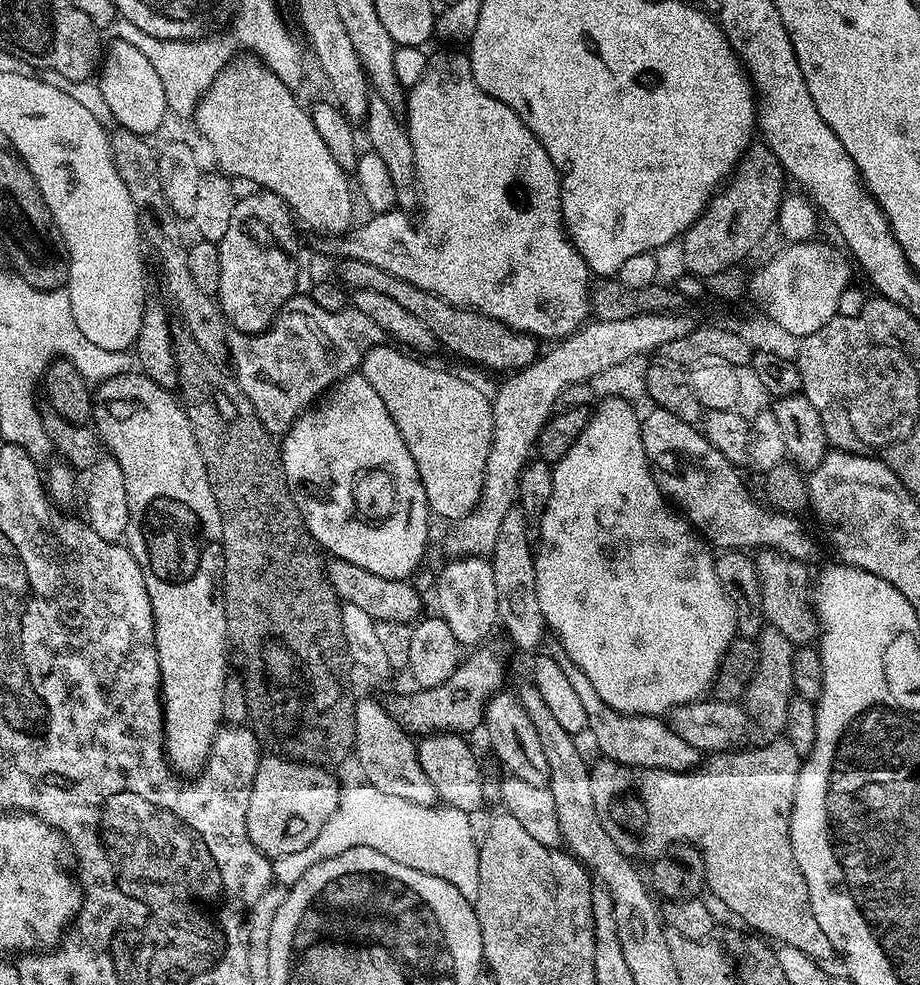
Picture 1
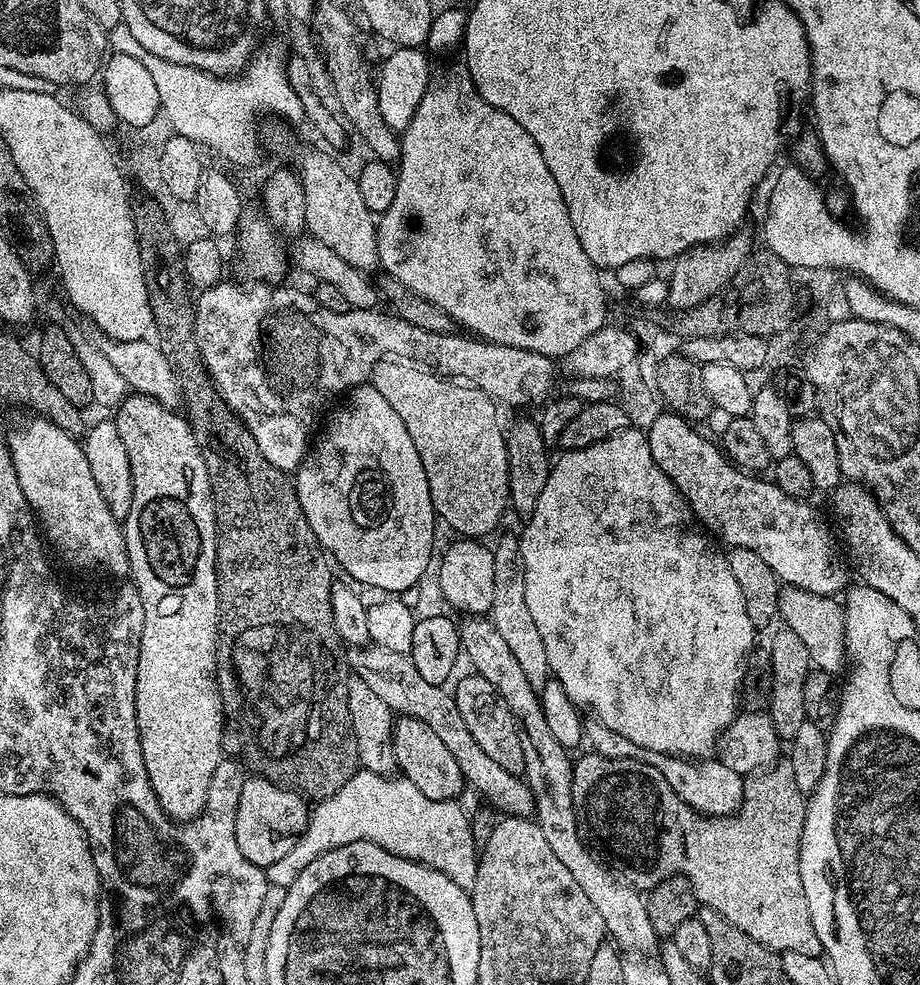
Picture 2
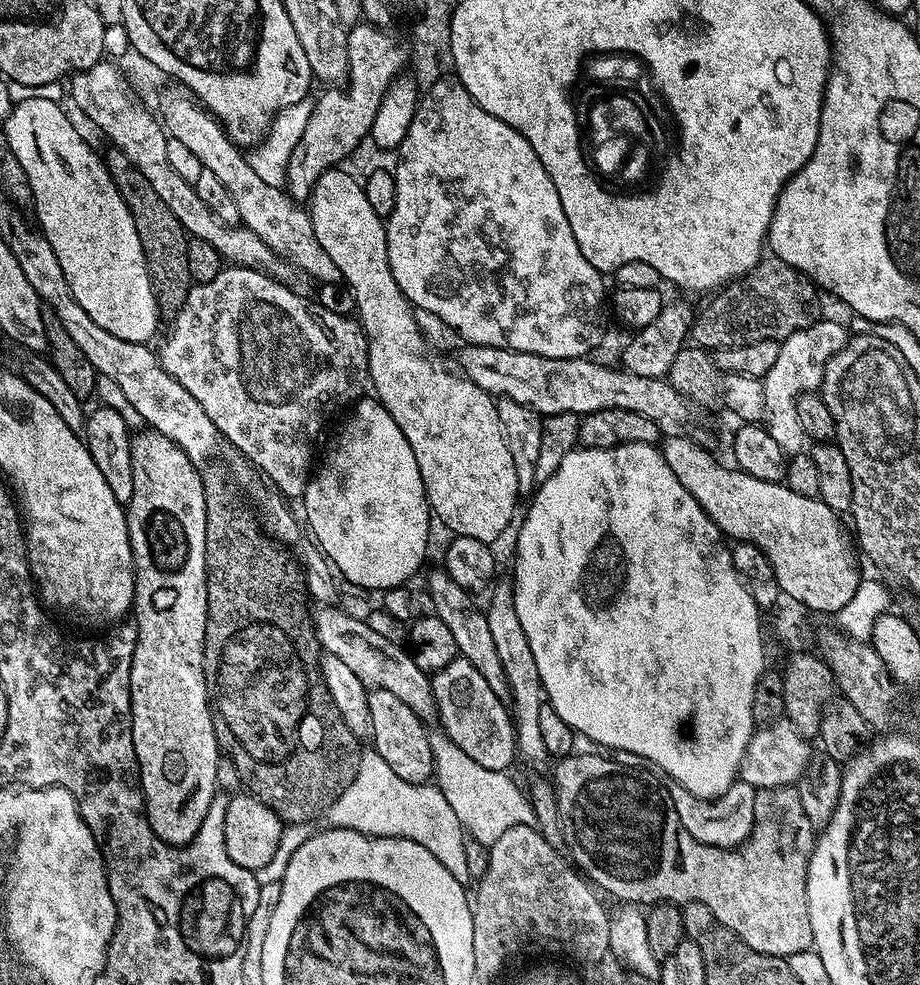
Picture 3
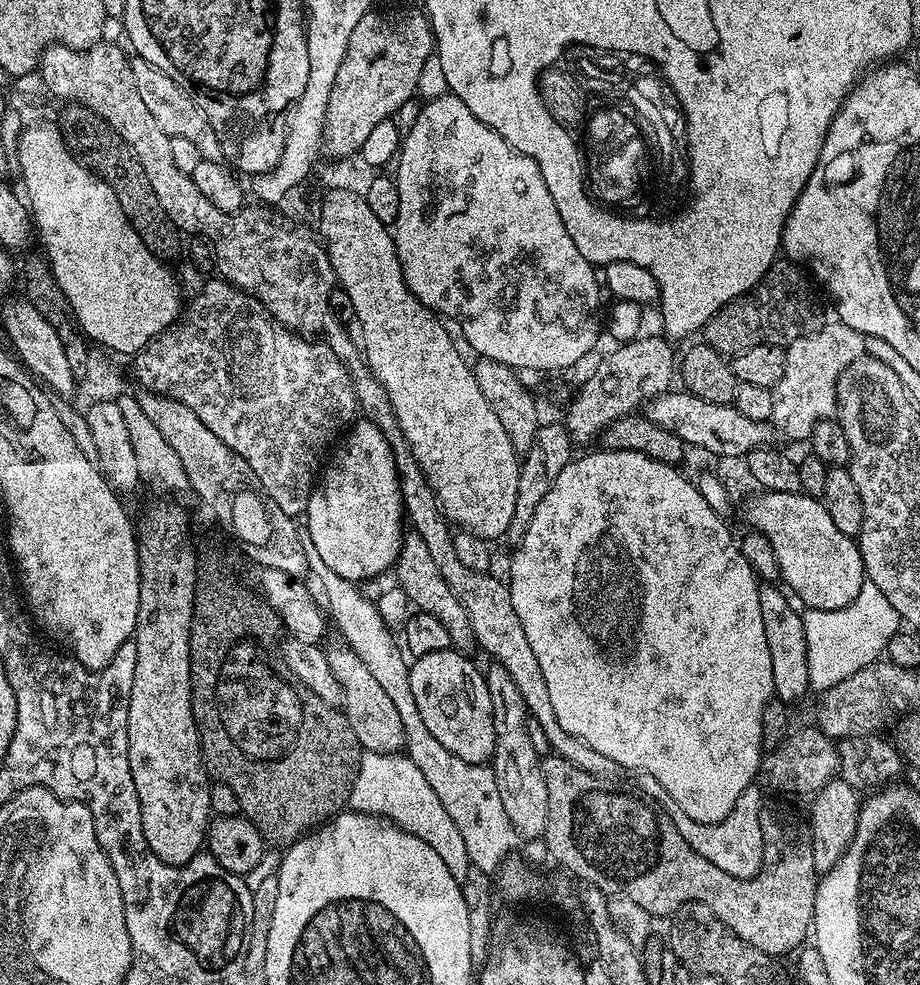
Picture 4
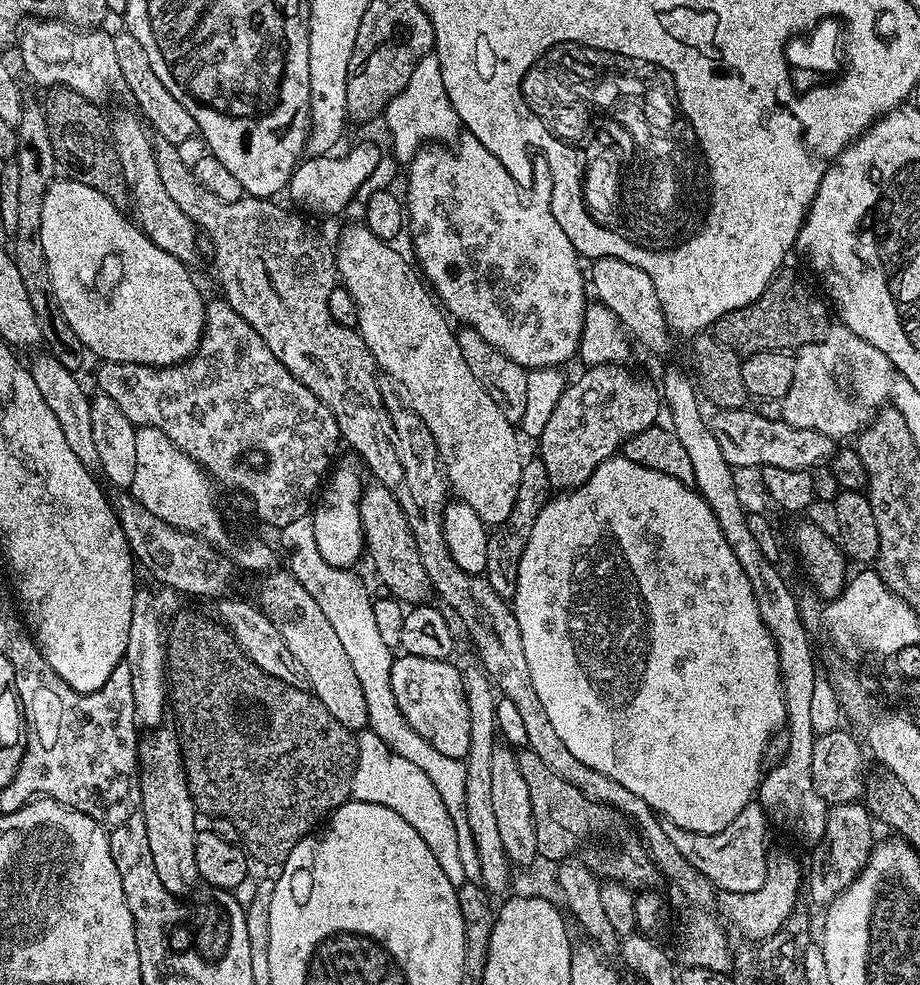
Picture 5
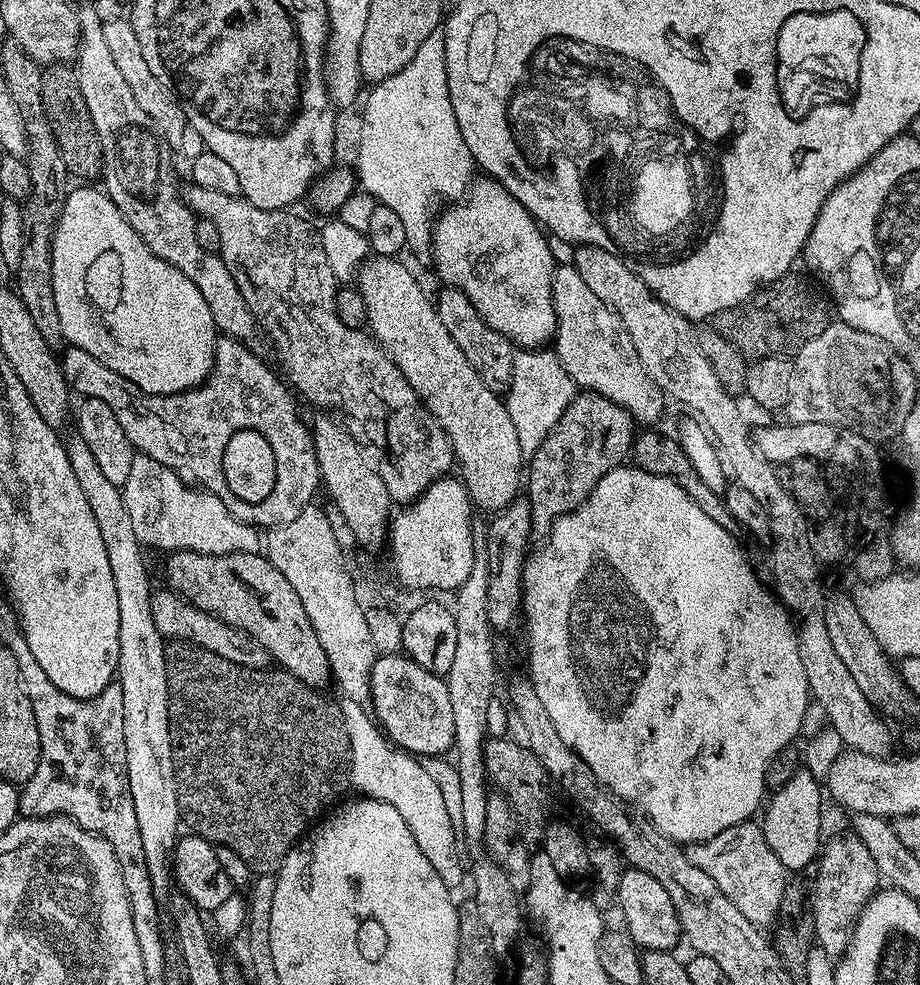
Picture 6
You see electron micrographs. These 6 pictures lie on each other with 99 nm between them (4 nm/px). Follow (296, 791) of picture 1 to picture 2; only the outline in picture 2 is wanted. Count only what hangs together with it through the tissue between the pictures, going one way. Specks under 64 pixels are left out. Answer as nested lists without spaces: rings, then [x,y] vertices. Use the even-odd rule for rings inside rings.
[[[249,775],[242,782],[242,794],[238,797],[237,814],[234,818],[234,838],[238,838],[238,850],[242,850],[246,862],[254,862],[254,866],[267,870],[274,862],[278,862],[278,858],[290,854],[294,842],[306,830],[309,815],[309,805],[299,792],[294,792],[291,788],[283,788],[264,776]]]

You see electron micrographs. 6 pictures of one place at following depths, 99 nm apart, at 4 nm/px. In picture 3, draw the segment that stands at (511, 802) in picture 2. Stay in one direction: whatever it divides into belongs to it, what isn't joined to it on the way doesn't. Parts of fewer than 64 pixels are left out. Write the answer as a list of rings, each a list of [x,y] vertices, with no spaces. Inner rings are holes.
[[[321,605],[318,610],[312,616],[313,628],[316,640],[327,655],[341,659],[367,687],[389,690],[390,694],[397,695],[426,724],[437,719],[431,677],[414,662],[403,645],[375,632],[365,619],[346,614],[337,605]]]

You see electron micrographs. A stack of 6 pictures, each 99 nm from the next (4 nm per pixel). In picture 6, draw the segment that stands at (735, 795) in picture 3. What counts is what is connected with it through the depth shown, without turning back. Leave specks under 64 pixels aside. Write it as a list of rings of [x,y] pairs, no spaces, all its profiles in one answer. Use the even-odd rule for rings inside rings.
[[[743,820],[738,826],[722,830],[722,834],[714,834],[714,838],[687,845],[684,853],[690,858],[690,866],[698,866],[702,874],[710,877],[714,886],[718,886],[718,890],[746,914],[750,923],[757,926],[777,923],[786,873],[782,862],[778,862],[778,854],[770,850],[759,823]]]

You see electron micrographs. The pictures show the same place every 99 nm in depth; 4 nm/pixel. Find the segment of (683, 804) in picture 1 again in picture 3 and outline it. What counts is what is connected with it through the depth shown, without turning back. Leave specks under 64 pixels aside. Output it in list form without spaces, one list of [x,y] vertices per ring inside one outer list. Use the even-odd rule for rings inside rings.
[[[580,750],[575,754],[559,757],[555,761],[556,773],[551,773],[550,779],[556,789],[563,847],[568,847],[569,853],[567,852],[567,855],[570,857],[571,863],[601,893],[609,892],[610,895],[617,896],[617,901],[637,906],[655,906],[659,904],[683,906],[688,902],[702,902],[702,906],[710,906],[710,914],[714,914],[714,918],[718,918],[718,922],[722,922],[722,926],[726,926],[726,930],[730,930],[742,943],[750,946],[750,950],[758,950],[762,954],[787,958],[790,954],[802,954],[802,950],[813,947],[810,910],[806,898],[806,882],[808,881],[808,867],[812,857],[812,848],[816,845],[818,832],[817,829],[813,828],[810,818],[806,818],[806,809],[802,806],[799,787],[787,784],[786,786],[759,789],[754,798],[754,826],[748,839],[739,848],[706,846],[702,842],[698,842],[698,838],[694,838],[690,834],[690,830],[686,830],[686,826],[682,826],[682,822],[678,822],[678,814],[674,810],[672,799],[669,798],[663,783],[659,784],[658,781],[652,780],[651,774],[643,772],[640,768],[632,768],[631,763],[619,764],[611,755],[596,752],[581,752]]]

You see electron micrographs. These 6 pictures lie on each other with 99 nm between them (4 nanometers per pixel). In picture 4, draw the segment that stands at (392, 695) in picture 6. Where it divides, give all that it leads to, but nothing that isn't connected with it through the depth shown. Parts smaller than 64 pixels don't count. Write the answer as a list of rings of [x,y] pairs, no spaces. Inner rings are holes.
[[[455,647],[438,650],[434,654],[422,654],[411,661],[409,672],[410,691],[414,694],[418,714],[426,727],[451,754],[465,762],[487,765],[494,754],[494,706],[490,698],[488,681],[483,671],[476,669],[472,660],[467,660],[463,651]]]

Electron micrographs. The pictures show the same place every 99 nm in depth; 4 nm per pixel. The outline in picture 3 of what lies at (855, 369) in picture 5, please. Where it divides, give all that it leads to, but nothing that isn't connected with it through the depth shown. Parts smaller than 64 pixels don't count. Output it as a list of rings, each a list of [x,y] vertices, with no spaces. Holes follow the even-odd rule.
[[[817,318],[810,326],[790,334],[786,339],[780,341],[778,358],[774,366],[763,376],[763,401],[765,412],[762,419],[762,426],[782,446],[782,450],[789,454],[796,454],[806,444],[806,437],[802,425],[798,423],[798,410],[796,409],[796,398],[803,392],[815,392],[820,387],[826,362],[838,351],[850,335],[836,320],[824,320]]]

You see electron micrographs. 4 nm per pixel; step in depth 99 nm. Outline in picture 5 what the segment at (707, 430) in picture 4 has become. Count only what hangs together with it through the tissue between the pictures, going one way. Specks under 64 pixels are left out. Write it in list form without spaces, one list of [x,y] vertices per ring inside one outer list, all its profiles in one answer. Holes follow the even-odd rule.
[[[747,407],[725,408],[715,413],[716,417],[711,417],[710,427],[714,438],[718,438],[718,446],[722,446],[722,458],[732,465],[733,469],[753,468],[759,470],[766,466],[778,466],[782,470],[798,470],[803,472],[823,465],[831,457],[834,451],[833,437],[822,434],[818,430],[806,430],[805,428],[795,428],[785,422],[785,420],[771,421],[764,418],[760,411],[752,410],[748,412]]]

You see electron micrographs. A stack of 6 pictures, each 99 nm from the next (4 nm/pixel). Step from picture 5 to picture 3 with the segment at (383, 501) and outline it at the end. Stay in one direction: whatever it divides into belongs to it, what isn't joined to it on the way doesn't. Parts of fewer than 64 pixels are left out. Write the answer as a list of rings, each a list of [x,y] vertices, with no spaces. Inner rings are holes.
[[[443,570],[432,572],[426,581],[426,587],[432,599],[432,610],[435,616],[450,629],[450,635],[454,637],[456,651],[486,682],[490,682],[490,690],[498,694],[502,701],[509,699],[508,683],[506,674],[502,670],[502,662],[498,658],[498,649],[494,647],[494,638],[490,635],[490,622],[487,611],[483,607],[476,605],[477,597],[473,593],[467,592],[454,578],[450,578]]]

